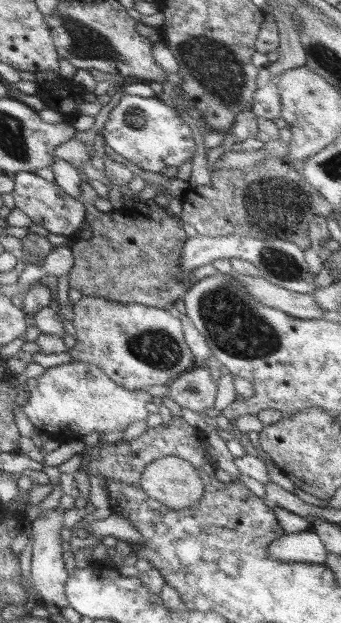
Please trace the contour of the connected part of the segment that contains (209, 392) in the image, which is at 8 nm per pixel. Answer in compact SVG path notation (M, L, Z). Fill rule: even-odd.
M193 366L179 378L167 384L167 394L173 400L173 406L201 414L203 408L213 408L213 398L217 384L211 380L209 368Z

